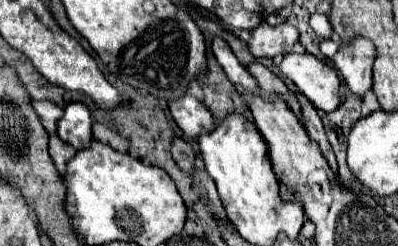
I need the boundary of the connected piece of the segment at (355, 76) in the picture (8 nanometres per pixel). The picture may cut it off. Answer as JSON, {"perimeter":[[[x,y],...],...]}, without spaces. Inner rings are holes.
{"perimeter":[[[355,40],[355,44],[339,44],[331,62],[343,76],[347,88],[363,98],[373,88],[371,56],[375,56],[373,44],[369,40]]]}

